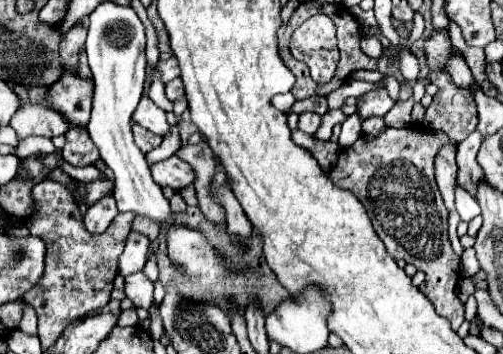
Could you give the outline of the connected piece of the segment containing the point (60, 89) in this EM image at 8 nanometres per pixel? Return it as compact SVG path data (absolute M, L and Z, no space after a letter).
M65 71L61 81L55 87L49 87L49 103L69 119L69 123L87 125L91 109L93 83L75 77L71 71Z

